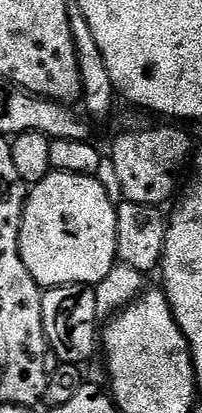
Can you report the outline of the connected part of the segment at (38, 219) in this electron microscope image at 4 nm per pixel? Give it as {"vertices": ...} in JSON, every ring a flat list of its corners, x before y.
{"vertices":[[52,172,45,180,30,187,23,204,23,223,19,233,21,260,41,288,52,286,94,286,105,280,117,264,116,205,107,197,105,188,90,174,60,174]]}

